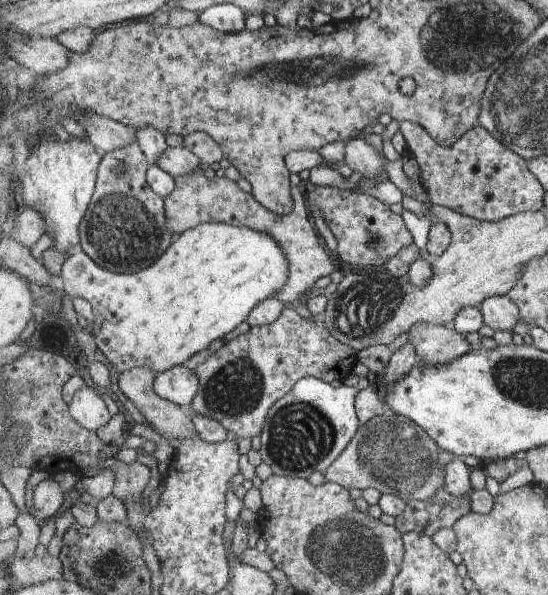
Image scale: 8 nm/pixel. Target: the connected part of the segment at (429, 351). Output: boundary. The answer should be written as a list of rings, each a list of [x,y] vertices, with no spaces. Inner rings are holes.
[[[421,323],[413,328],[409,341],[415,345],[420,362],[430,365],[451,363],[471,351],[471,343],[464,334],[431,323]]]

